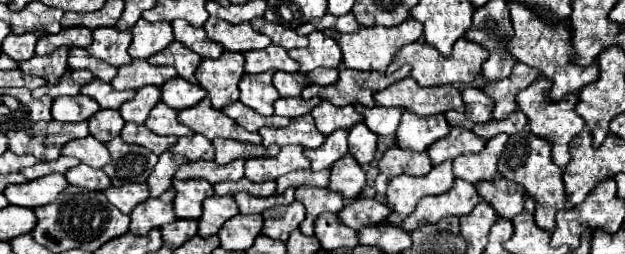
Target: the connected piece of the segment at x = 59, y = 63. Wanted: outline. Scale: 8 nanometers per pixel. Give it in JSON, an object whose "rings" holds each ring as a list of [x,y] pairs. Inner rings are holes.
{"rings":[[[61,47],[61,49],[53,51],[51,55],[33,57],[29,61],[23,61],[19,65],[19,69],[25,75],[37,75],[37,77],[47,79],[49,83],[57,83],[61,79],[61,75],[67,71],[67,55],[69,55],[69,49]]]}

